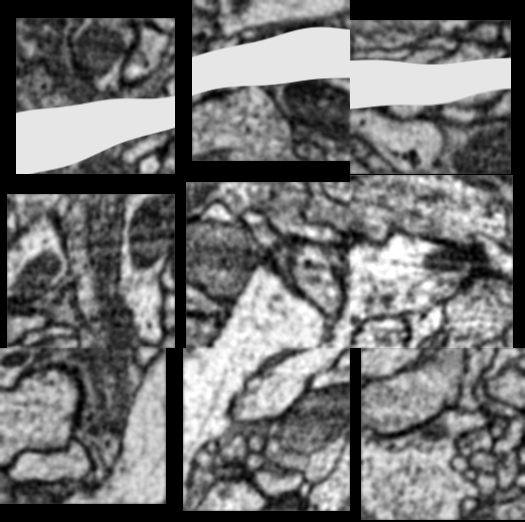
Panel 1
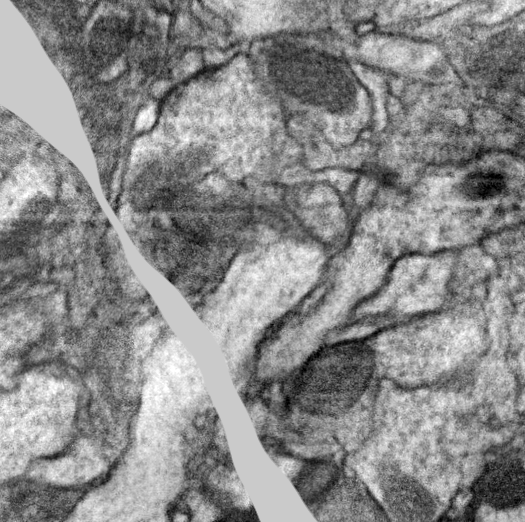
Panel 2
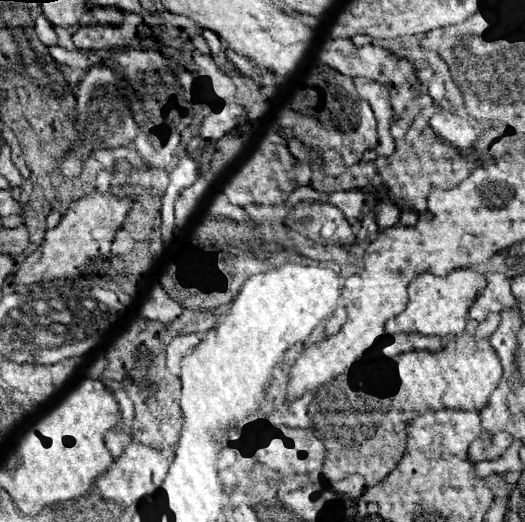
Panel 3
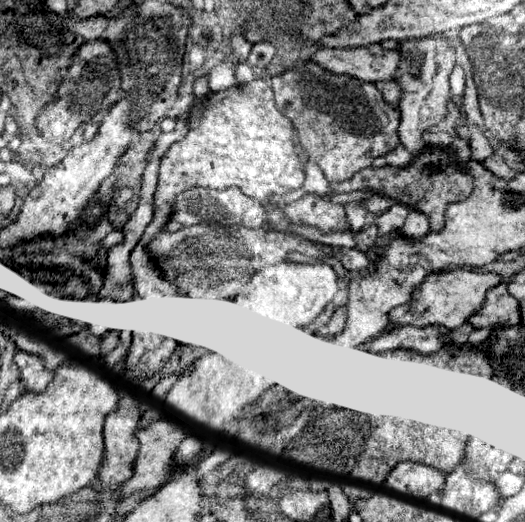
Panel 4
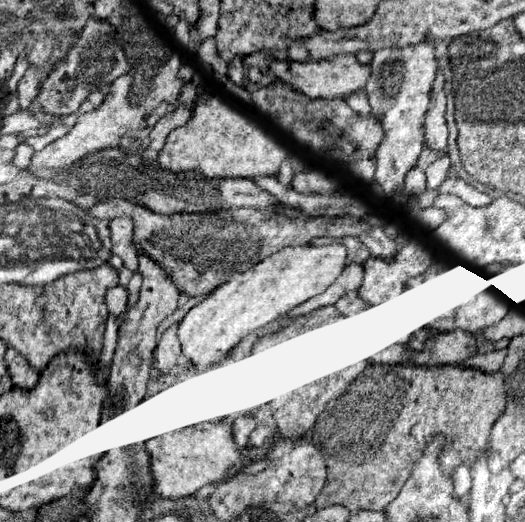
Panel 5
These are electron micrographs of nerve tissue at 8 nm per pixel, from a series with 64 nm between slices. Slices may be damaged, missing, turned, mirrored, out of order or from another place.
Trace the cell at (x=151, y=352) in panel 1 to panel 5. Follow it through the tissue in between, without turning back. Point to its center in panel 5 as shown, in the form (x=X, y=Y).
(x=169, y=350)

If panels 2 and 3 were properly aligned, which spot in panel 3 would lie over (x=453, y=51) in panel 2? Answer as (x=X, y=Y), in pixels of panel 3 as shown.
(x=454, y=66)

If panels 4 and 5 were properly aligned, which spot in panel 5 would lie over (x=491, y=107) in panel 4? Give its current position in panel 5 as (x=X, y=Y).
(x=468, y=127)

